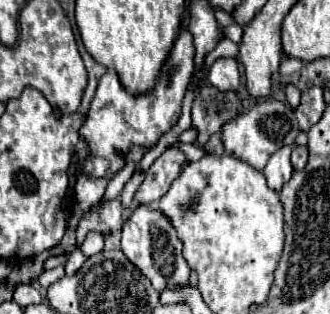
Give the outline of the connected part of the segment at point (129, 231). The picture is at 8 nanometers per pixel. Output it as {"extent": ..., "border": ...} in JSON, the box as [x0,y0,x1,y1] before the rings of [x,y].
{"extent":[121,204,191,292],"border":[[[139,204],[123,224],[121,250],[125,252],[127,260],[137,266],[159,292],[165,288],[177,288],[177,284],[185,284],[185,280],[189,280],[191,268],[183,258],[183,244],[177,238],[171,220],[161,210]]]}

